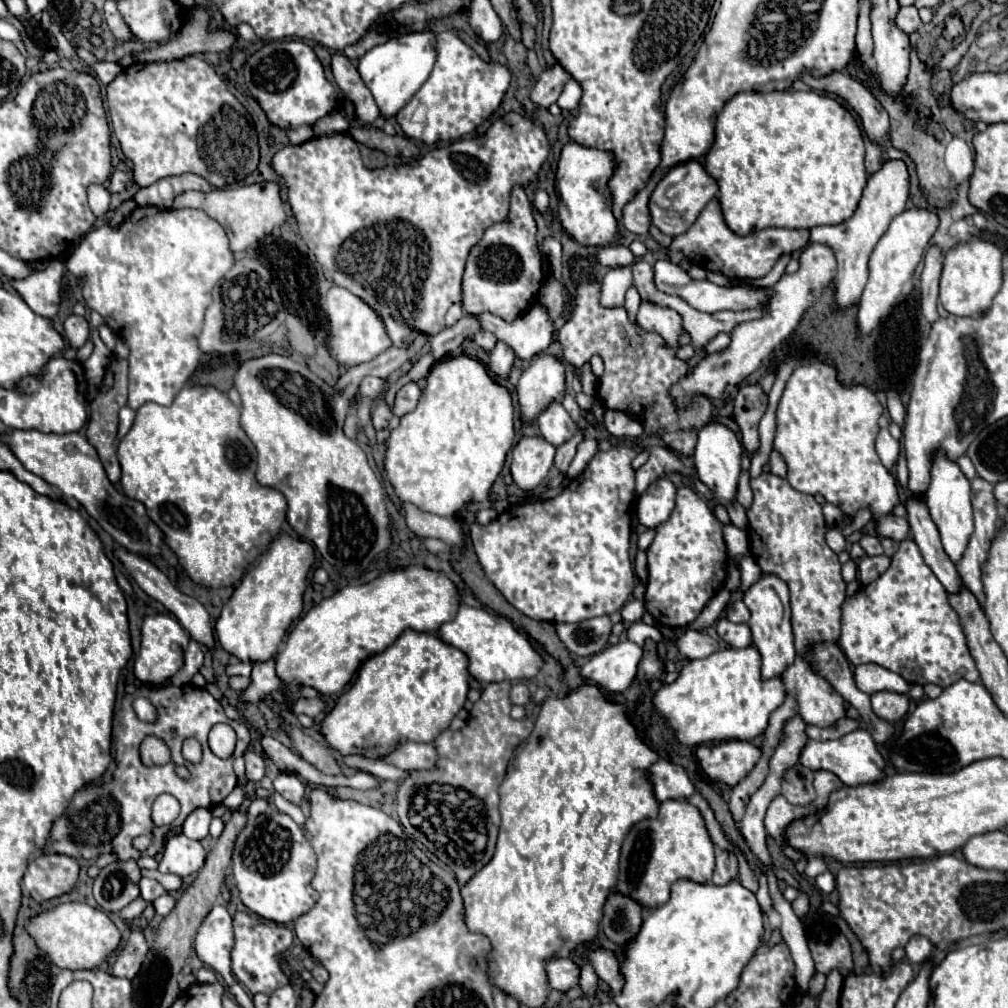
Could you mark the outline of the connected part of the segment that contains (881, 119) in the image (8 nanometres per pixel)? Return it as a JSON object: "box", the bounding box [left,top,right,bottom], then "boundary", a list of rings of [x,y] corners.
{"box":[801,73,889,145],"boundary":[[[805,73],[801,75],[801,81],[805,81],[815,91],[833,93],[845,99],[861,117],[867,137],[877,145],[885,145],[889,139],[889,115],[863,83],[843,73],[831,73],[827,77],[811,77]]]}

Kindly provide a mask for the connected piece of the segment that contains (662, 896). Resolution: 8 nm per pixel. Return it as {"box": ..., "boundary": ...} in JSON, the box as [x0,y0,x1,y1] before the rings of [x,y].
{"box":[617,799,715,911],"boundary":[[[671,799],[663,801],[659,807],[659,817],[657,819],[645,819],[637,823],[629,835],[625,837],[625,843],[621,847],[621,861],[619,861],[619,881],[617,881],[617,891],[633,901],[637,901],[643,909],[651,911],[667,903],[669,899],[669,889],[675,881],[679,879],[689,879],[695,883],[709,883],[711,875],[715,869],[715,847],[709,839],[709,833],[703,825],[703,817],[699,815],[697,807],[689,805],[687,801],[681,799]]]}

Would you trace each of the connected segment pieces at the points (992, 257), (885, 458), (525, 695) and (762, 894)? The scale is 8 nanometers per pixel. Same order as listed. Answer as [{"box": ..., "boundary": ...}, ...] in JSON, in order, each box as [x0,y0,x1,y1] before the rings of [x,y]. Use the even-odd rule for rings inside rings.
[{"box":[939,241,1001,317],"boundary":[[[973,241],[955,245],[943,261],[943,275],[939,287],[939,301],[951,315],[981,317],[989,311],[993,297],[1001,289],[1001,257],[997,245],[989,241]]]},{"box":[877,429,899,469],"boundary":[[[881,429],[881,433],[877,435],[877,453],[879,453],[879,459],[881,463],[891,469],[897,461],[897,453],[899,453],[899,441],[895,441],[891,435],[889,435],[889,429]]]},{"box":[511,683,531,705],"boundary":[[[513,683],[511,687],[511,703],[513,705],[527,705],[531,699],[531,693],[525,683]]]},{"box":[756,874,773,913],"boundary":[[[761,874],[758,878],[759,889],[756,893],[756,898],[764,913],[769,913],[771,906],[773,905],[768,888],[767,875]]]}]

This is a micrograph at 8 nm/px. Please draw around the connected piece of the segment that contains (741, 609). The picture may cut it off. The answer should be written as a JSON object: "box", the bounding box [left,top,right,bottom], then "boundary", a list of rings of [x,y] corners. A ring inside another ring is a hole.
{"box":[725,601,749,623],"boundary":[[[735,601],[725,609],[725,617],[733,623],[747,623],[749,621],[749,609],[743,601]]]}

